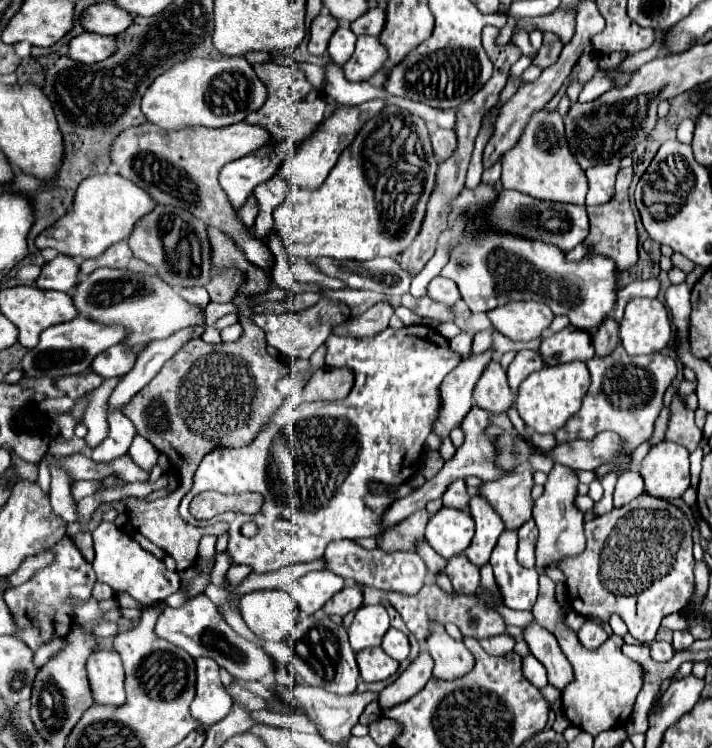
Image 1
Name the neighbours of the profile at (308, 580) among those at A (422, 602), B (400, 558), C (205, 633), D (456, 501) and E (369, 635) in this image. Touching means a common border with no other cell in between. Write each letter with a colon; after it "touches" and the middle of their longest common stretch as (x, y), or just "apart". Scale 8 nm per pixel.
A: apart
B: touches (335, 572)
C: apart
D: apart
E: apart

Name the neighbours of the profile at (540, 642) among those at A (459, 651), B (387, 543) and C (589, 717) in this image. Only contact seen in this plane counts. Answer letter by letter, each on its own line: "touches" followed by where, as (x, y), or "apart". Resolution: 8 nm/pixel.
A: apart
B: apart
C: touches (559, 647)

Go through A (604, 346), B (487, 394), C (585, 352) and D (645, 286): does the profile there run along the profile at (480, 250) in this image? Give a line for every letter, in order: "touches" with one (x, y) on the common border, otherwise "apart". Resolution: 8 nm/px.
A: touches (600, 323)
B: apart
C: touches (580, 328)
D: touches (614, 302)

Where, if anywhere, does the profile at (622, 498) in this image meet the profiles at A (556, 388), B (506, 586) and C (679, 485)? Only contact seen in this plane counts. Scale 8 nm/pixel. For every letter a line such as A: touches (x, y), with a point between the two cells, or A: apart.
A: apart
B: apart
C: touches (641, 477)

